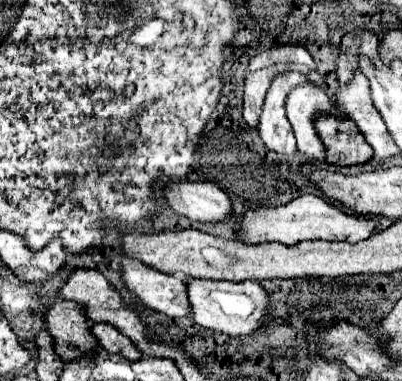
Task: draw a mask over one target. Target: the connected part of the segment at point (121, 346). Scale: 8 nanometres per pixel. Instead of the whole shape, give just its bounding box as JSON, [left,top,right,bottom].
[90,323,140,361]

